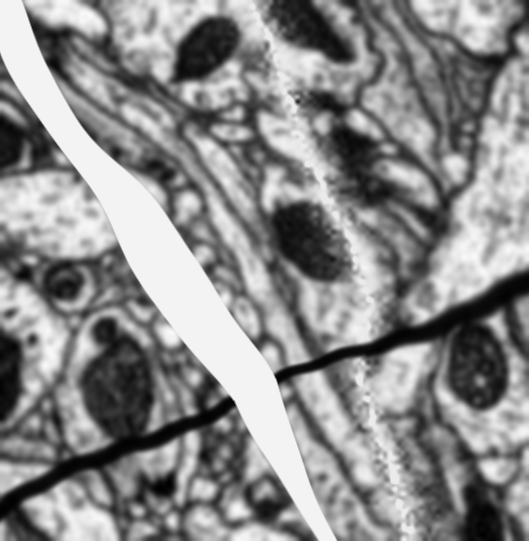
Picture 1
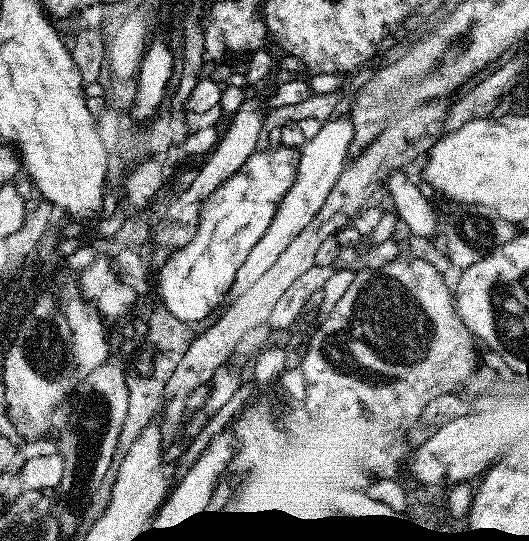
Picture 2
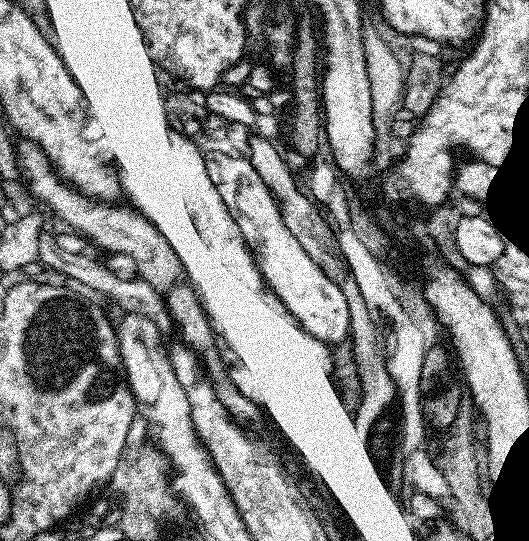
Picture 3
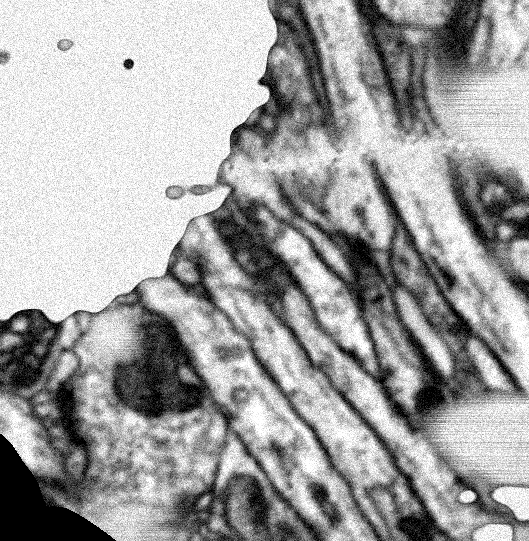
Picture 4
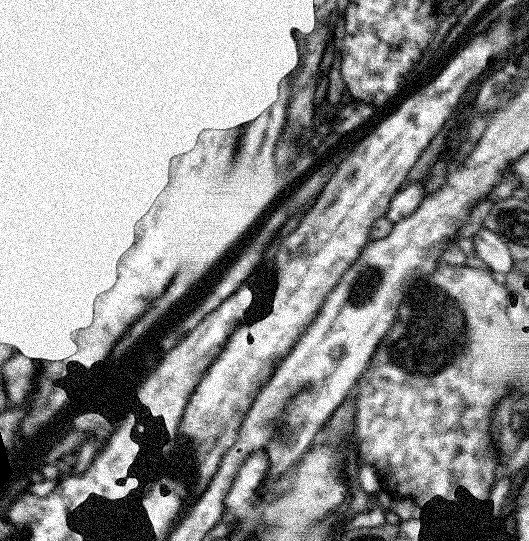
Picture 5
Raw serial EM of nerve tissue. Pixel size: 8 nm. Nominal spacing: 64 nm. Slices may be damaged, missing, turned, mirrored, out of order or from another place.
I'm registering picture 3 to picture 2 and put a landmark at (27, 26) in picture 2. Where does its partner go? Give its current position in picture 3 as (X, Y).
(493, 64)

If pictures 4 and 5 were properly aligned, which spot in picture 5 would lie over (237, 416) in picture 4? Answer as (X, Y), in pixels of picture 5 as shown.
(342, 377)

